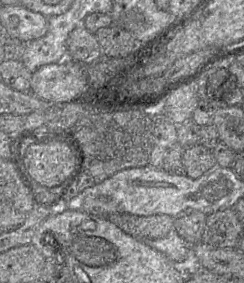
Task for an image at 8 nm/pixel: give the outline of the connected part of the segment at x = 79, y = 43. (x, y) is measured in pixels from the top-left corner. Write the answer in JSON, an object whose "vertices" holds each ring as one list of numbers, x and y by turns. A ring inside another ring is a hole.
{"vertices":[[84,26,74,29,67,39,67,58,82,65,89,65,102,58,103,52,95,34]]}

